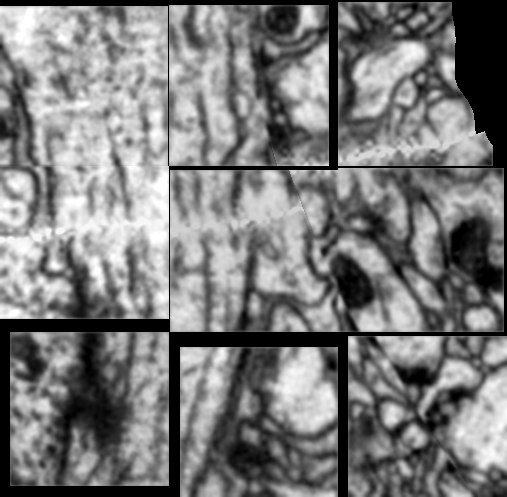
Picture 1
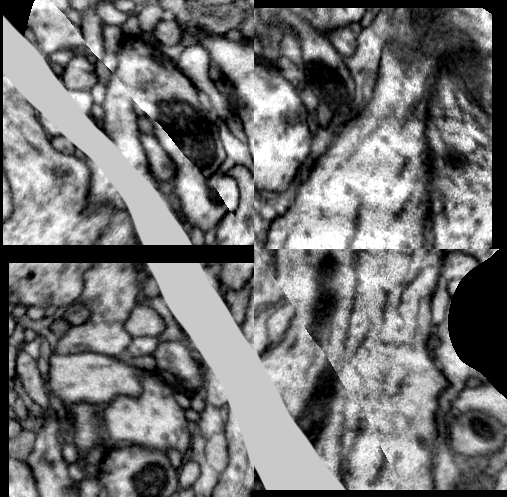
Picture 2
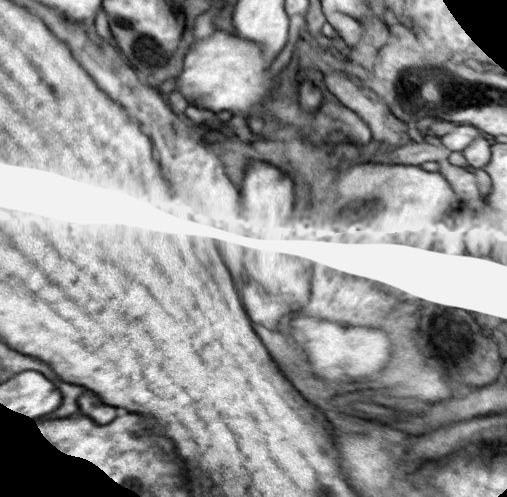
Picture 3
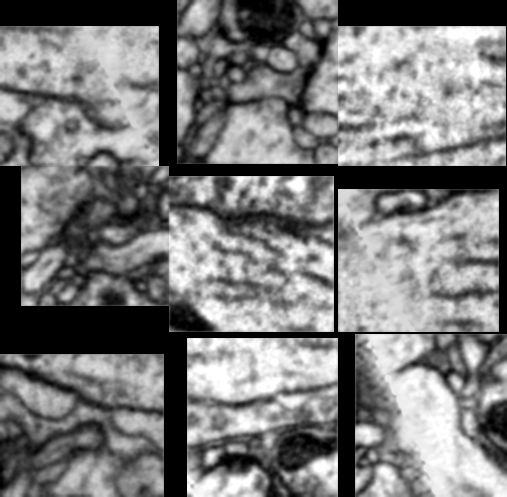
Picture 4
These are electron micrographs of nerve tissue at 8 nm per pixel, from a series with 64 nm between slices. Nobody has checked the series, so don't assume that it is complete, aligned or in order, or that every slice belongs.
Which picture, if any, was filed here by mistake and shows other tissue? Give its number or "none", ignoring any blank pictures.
none

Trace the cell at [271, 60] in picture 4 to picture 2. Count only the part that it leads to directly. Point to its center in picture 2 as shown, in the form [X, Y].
[168, 33]

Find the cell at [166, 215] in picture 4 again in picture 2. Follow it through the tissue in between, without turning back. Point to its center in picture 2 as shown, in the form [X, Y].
[76, 314]

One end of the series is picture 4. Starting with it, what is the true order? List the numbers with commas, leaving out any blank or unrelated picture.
4, 3, 1, 2

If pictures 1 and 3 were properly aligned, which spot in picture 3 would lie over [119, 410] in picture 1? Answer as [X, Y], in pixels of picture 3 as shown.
[236, 474]

